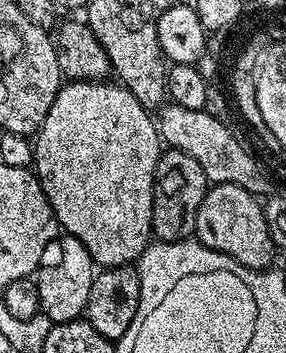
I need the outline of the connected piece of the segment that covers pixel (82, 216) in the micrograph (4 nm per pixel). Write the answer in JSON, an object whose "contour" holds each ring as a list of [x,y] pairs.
{"contour":[[[69,82],[55,96],[40,130],[35,134],[35,173],[57,217],[58,227],[79,240],[98,267],[136,263],[153,238],[153,181],[163,139],[154,115],[121,84]]]}

